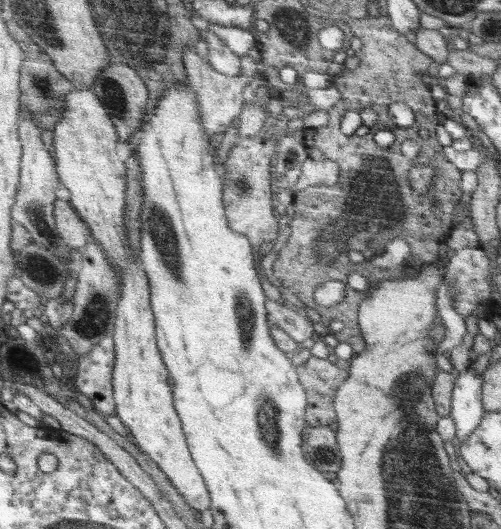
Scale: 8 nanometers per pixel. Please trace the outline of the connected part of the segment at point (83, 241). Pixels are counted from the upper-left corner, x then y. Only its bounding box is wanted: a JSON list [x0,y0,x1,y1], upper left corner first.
[54,199,91,250]

